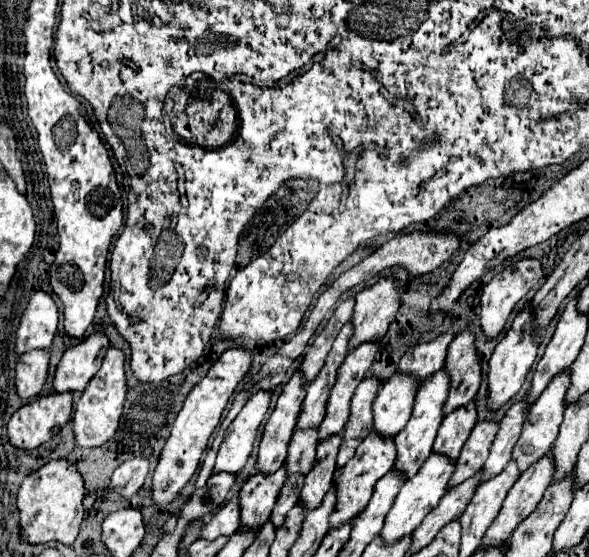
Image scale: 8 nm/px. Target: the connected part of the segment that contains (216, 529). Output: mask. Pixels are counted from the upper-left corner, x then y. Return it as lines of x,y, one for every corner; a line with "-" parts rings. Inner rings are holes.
238,498
230,500
222,510
218,510
212,520
204,526
202,538
214,540
218,536
232,536
240,528
240,504

